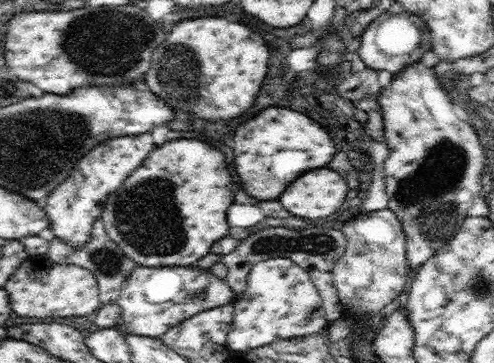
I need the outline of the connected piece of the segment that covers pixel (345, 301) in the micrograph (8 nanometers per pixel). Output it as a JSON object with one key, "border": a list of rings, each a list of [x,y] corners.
{"border":[[[389,209],[376,210],[348,220],[340,228],[345,235],[344,255],[333,269],[333,283],[340,304],[349,315],[376,314],[407,290],[410,266],[406,260],[406,239],[400,220]]]}

